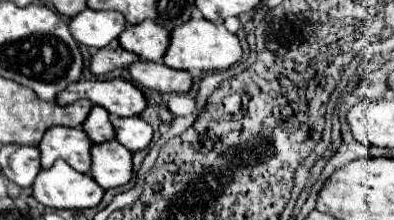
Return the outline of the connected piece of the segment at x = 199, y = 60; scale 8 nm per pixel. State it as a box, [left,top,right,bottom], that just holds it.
[163,18,241,76]

